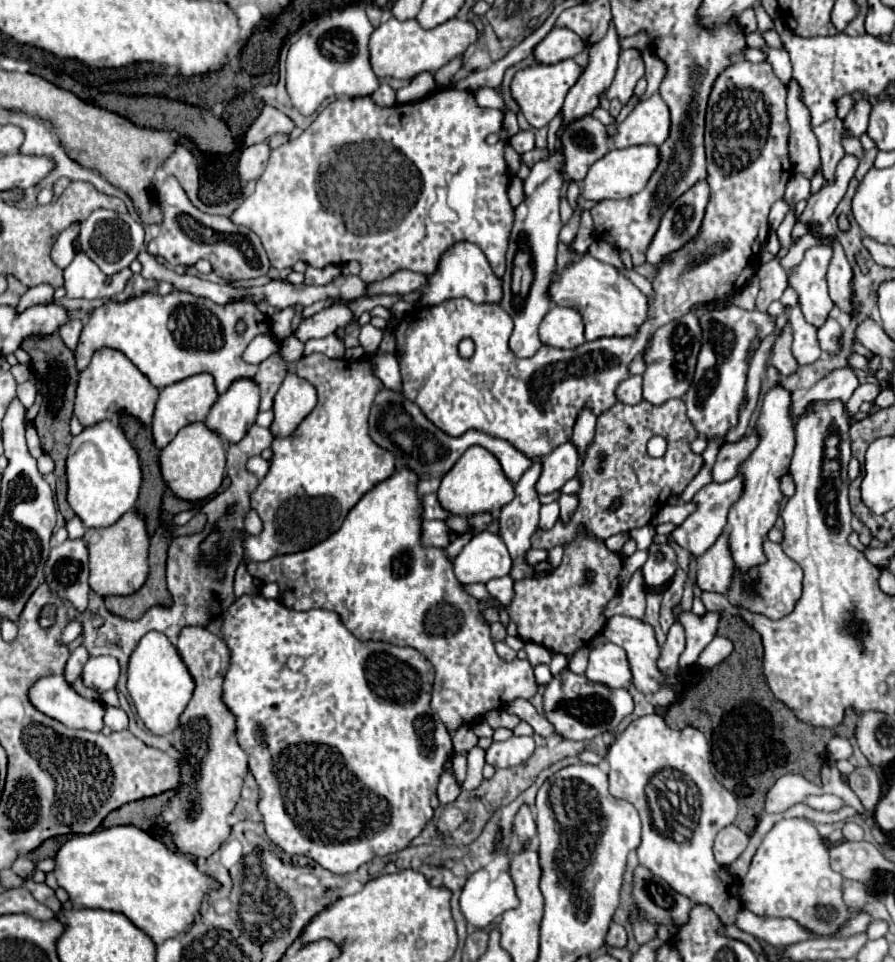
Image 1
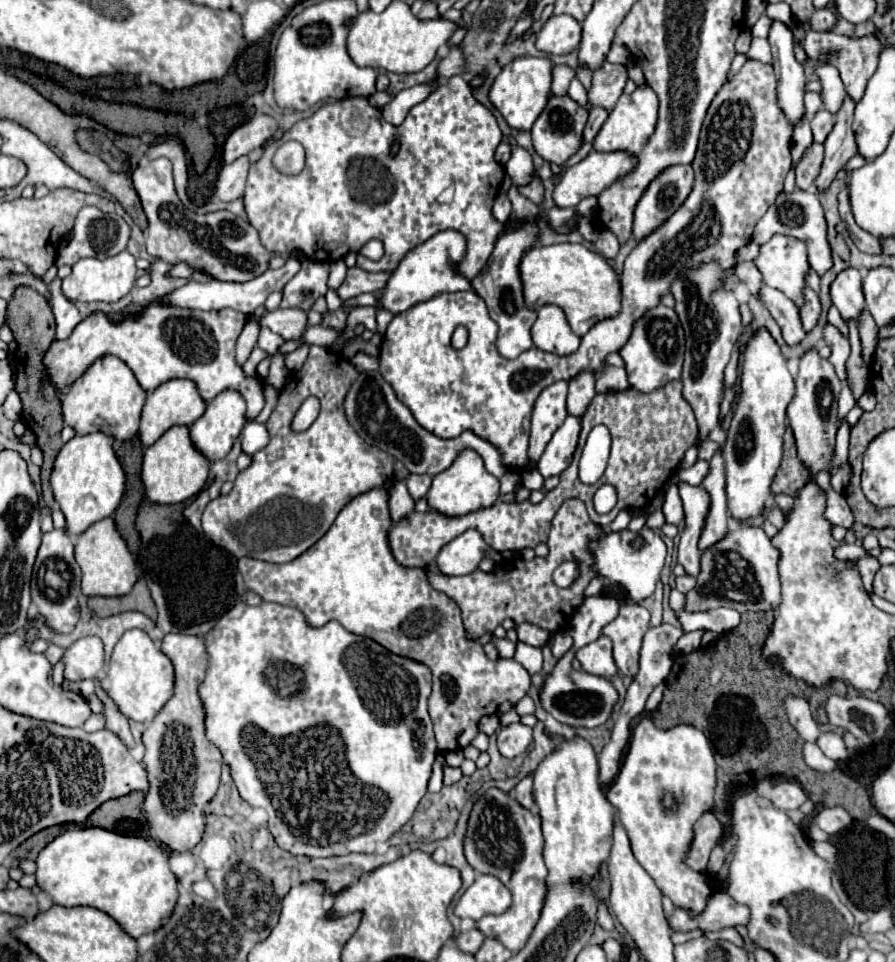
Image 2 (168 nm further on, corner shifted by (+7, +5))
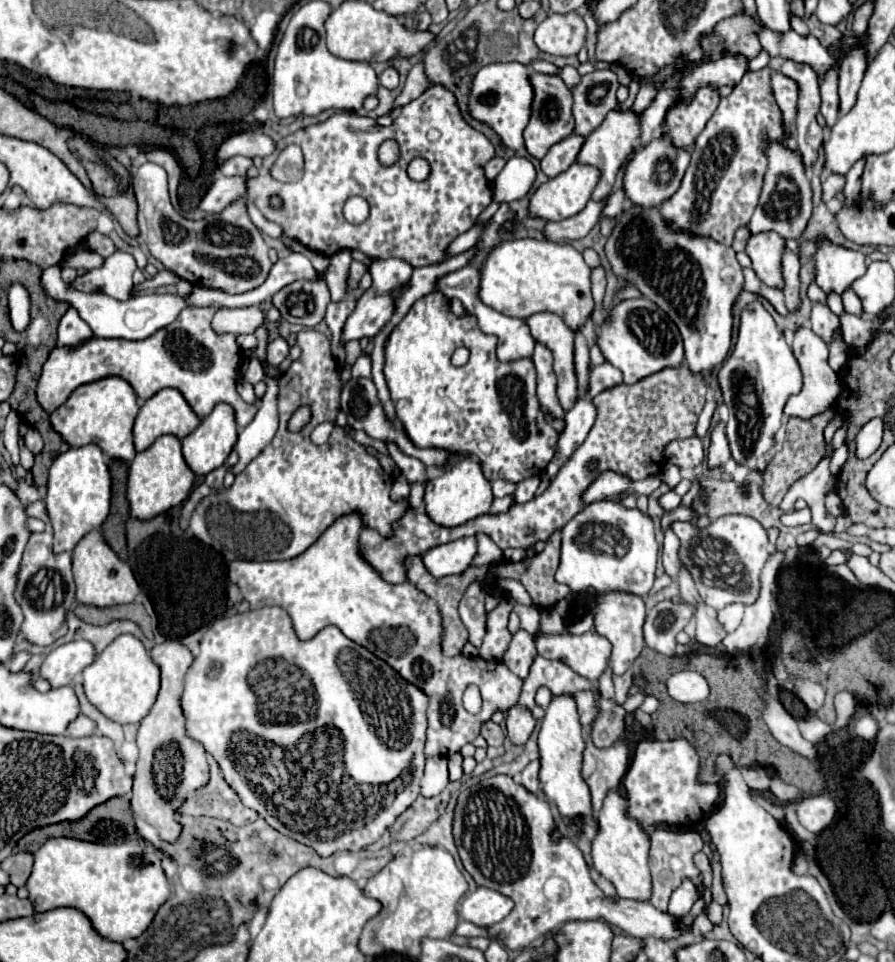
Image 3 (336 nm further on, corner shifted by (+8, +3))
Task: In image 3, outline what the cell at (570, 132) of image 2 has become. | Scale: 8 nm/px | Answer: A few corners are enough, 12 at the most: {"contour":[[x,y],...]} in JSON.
{"contour":[[530,74],[526,150],[544,158],[574,130],[572,94],[560,76]]}

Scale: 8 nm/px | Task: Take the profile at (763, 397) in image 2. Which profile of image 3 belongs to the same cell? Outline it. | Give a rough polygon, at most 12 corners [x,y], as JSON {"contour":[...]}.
{"contour":[[750,302],[718,372],[736,462],[774,448],[802,372]]}

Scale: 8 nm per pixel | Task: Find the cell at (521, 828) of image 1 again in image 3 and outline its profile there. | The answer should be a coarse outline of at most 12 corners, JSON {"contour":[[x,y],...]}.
{"contour":[[540,760],[520,772],[520,784],[530,792],[540,790]]}

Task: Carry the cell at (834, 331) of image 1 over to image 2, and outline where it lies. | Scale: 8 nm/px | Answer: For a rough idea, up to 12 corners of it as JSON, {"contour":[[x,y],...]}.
{"contour":[[805,288],[803,328],[811,332],[821,316],[819,296]]}

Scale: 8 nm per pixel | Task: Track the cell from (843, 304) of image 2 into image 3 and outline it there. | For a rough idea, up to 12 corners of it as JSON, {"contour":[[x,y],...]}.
{"contour":[[816,238],[816,284],[842,294],[866,272],[864,254]]}

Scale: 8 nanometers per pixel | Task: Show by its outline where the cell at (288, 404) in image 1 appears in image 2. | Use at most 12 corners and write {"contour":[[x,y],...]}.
{"contour":[[283,354],[271,358],[267,384],[277,392],[287,382],[287,370]]}

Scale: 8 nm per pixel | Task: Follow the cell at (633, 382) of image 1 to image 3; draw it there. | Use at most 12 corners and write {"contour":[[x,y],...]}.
{"contour":[[604,362],[590,368],[588,396],[622,384],[622,372]]}

